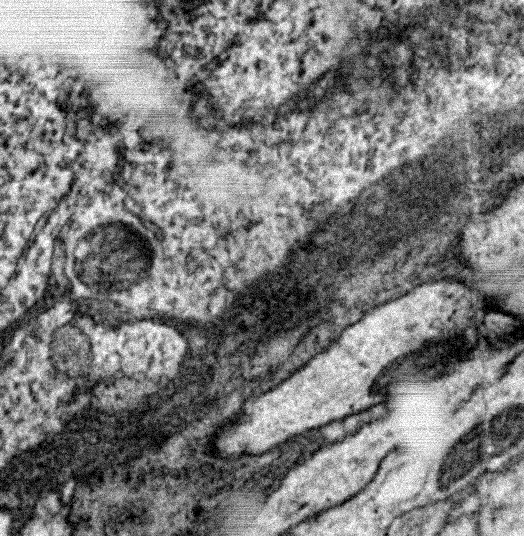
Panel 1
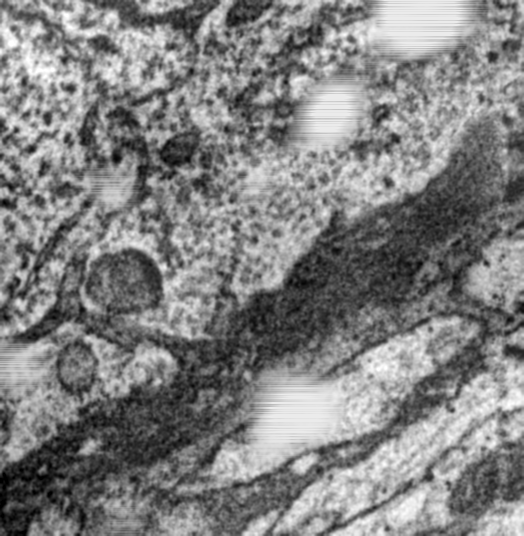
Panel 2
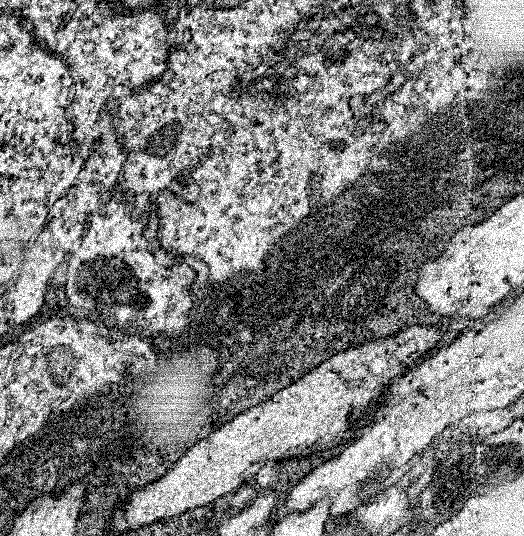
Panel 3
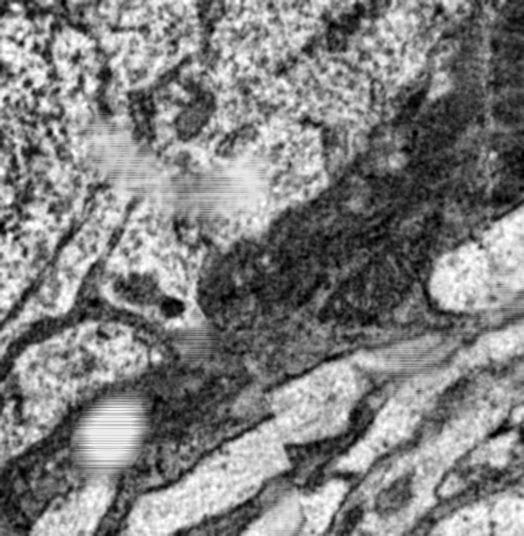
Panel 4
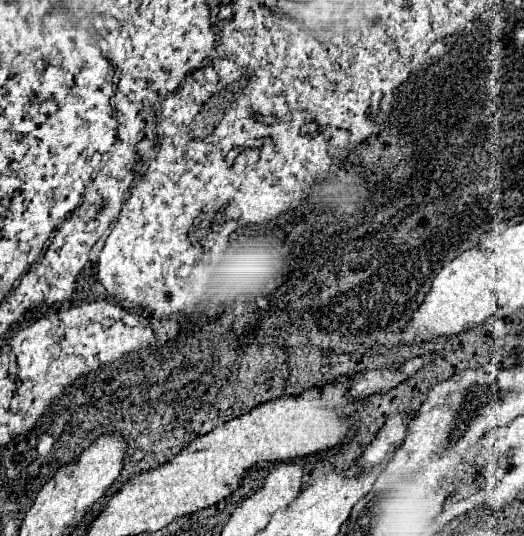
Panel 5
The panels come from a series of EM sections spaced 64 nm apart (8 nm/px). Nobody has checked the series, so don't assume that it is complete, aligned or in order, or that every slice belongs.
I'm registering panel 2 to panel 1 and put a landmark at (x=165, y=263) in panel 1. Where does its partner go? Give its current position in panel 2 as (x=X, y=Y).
(x=176, y=290)

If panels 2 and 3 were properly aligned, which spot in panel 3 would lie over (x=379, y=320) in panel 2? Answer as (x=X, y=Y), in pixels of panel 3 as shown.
(x=349, y=325)

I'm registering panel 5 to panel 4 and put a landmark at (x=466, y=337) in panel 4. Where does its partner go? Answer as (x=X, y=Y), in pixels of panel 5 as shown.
(x=472, y=349)

